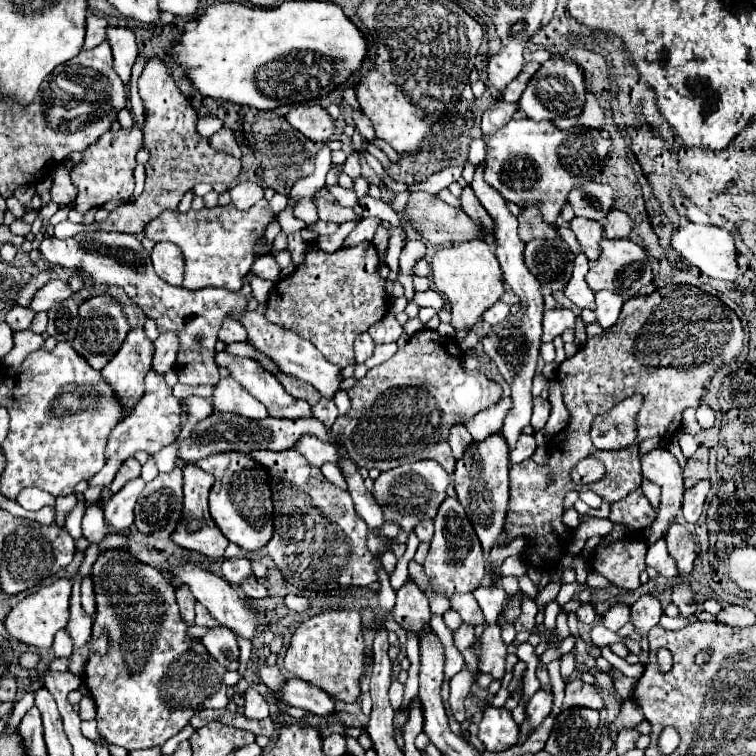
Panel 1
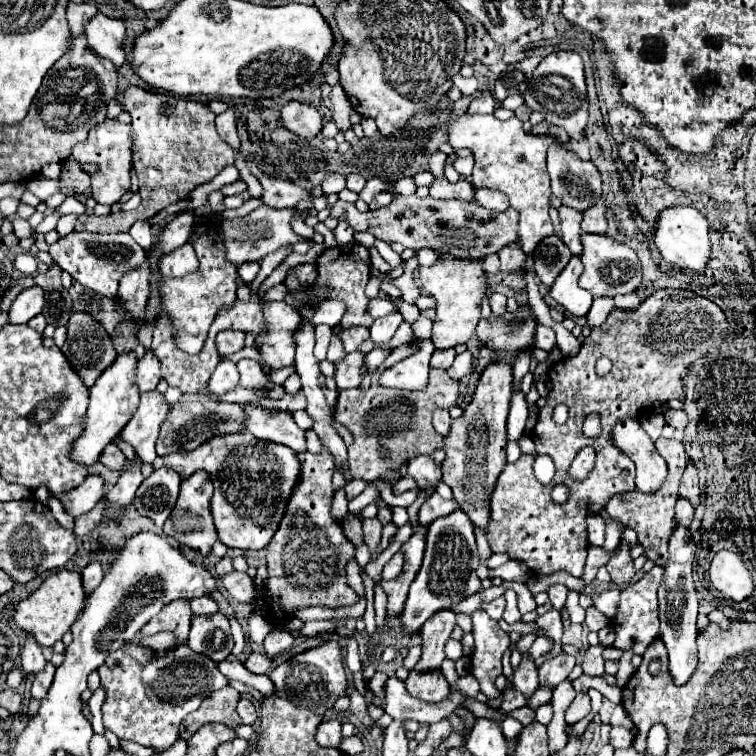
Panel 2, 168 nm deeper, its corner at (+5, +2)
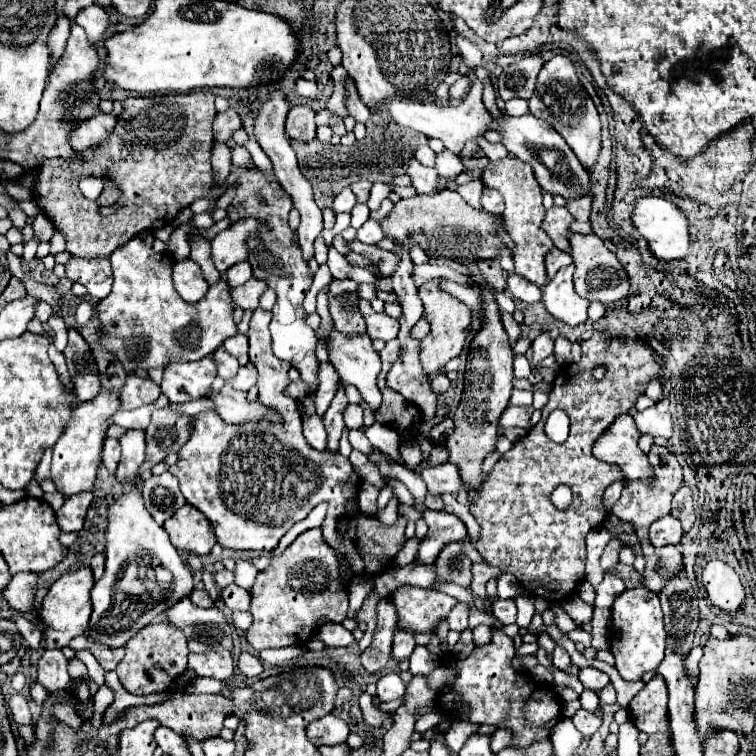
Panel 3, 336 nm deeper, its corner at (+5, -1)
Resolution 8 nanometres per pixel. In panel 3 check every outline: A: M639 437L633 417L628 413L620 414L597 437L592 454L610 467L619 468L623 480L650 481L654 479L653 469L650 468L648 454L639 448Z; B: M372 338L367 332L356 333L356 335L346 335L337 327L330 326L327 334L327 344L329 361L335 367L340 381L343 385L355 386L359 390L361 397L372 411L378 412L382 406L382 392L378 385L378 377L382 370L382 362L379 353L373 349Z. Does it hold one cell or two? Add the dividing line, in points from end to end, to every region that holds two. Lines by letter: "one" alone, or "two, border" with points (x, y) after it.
A: one
B: one

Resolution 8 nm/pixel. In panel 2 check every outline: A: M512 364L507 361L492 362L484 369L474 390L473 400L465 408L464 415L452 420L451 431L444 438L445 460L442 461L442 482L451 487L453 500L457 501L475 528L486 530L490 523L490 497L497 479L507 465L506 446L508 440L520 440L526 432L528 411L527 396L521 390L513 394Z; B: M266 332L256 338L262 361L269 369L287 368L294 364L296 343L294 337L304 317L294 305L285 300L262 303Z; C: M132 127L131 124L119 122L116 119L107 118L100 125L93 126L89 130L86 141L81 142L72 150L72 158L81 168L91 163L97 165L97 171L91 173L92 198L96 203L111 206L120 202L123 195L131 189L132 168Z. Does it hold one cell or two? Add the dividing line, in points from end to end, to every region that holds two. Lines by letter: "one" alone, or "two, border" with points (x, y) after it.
A: two, border (512, 393), (505, 426), (508, 439)
B: one
C: one

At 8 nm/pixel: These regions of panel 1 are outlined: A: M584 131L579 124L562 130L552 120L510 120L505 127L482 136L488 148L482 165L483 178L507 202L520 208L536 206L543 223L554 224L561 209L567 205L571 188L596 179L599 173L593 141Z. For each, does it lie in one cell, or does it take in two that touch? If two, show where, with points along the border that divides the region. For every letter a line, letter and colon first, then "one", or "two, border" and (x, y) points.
A: one

